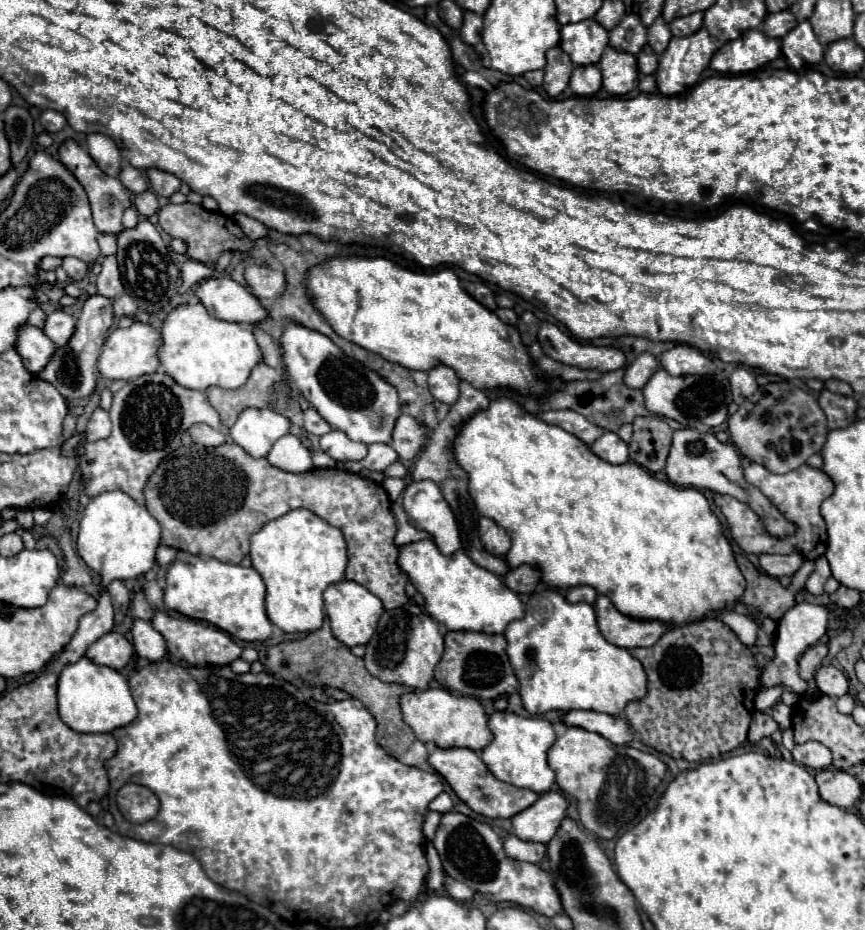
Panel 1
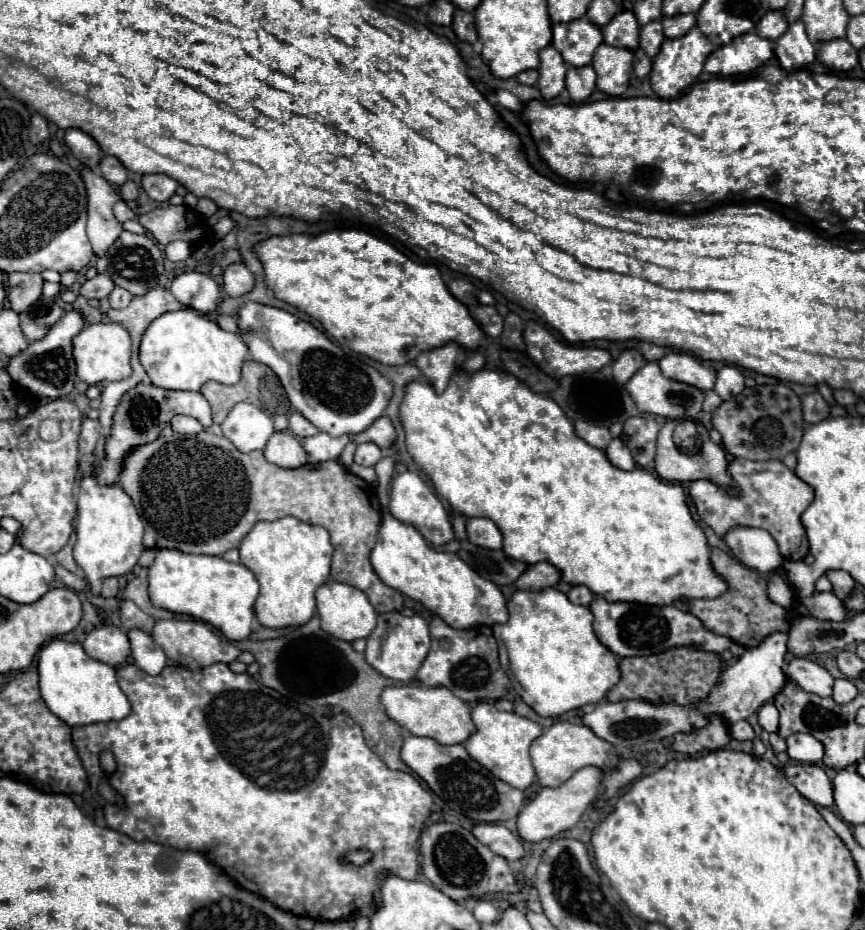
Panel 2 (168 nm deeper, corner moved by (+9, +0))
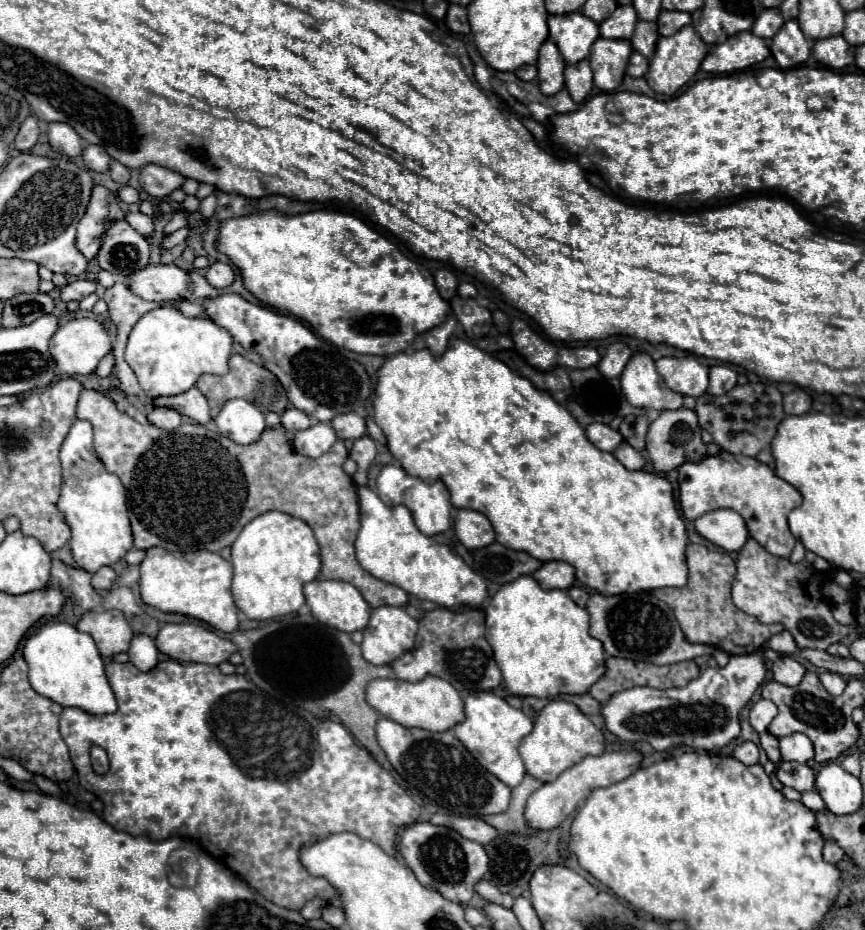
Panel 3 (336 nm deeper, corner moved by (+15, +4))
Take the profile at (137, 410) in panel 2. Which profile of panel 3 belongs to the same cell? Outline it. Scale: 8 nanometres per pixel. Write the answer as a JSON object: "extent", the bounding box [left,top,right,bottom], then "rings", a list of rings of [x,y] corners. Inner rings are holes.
{"extent":[154,386,210,424],"rings":[[[194,386],[184,394],[178,396],[168,396],[168,398],[156,398],[154,404],[160,404],[164,408],[172,408],[182,416],[188,416],[190,420],[198,422],[198,424],[208,424],[210,418],[210,408],[208,402],[204,398],[204,394]]]}

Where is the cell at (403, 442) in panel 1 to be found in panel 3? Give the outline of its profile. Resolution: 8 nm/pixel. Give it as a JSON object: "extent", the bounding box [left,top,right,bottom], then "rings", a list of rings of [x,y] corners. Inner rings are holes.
{"extent":[330,412,366,440],"rings":[[[356,412],[338,414],[338,416],[334,416],[334,418],[332,418],[332,422],[330,422],[330,424],[332,424],[332,428],[336,430],[338,438],[342,438],[342,440],[346,440],[346,438],[356,440],[356,438],[364,436],[364,432],[366,432],[364,418],[362,418],[362,416],[358,416]]]}

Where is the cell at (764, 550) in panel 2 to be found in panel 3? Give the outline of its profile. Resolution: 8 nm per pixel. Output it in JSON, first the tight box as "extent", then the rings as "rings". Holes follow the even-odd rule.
{"extent":[694,510,748,552],"rings":[[[712,510],[694,520],[696,532],[726,552],[738,552],[748,540],[748,528],[734,510]]]}

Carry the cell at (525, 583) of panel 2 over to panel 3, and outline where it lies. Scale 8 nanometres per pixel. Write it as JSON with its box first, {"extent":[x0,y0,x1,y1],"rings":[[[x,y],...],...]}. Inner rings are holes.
{"extent":[532,562,576,590],"rings":[[[546,562],[540,570],[536,570],[532,576],[540,582],[540,586],[544,590],[550,588],[560,588],[560,590],[568,590],[576,576],[574,576],[574,566],[568,562]]]}

